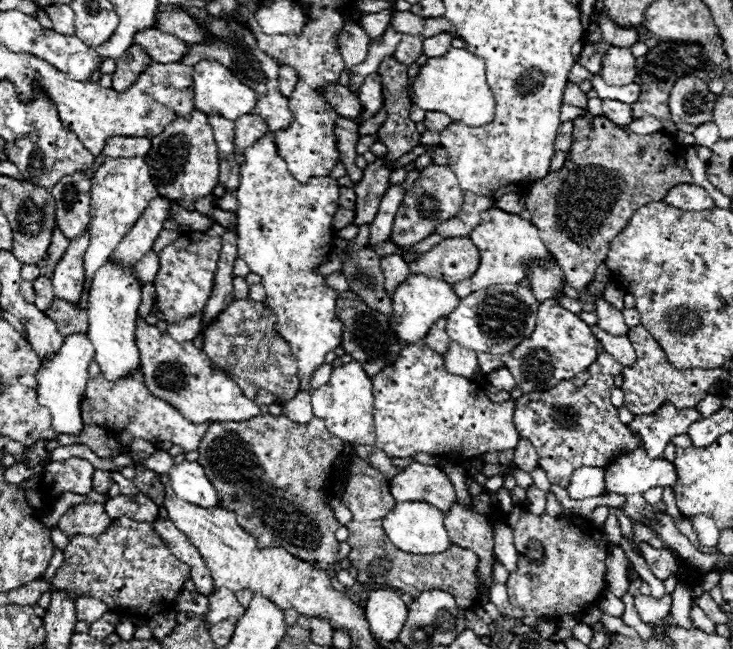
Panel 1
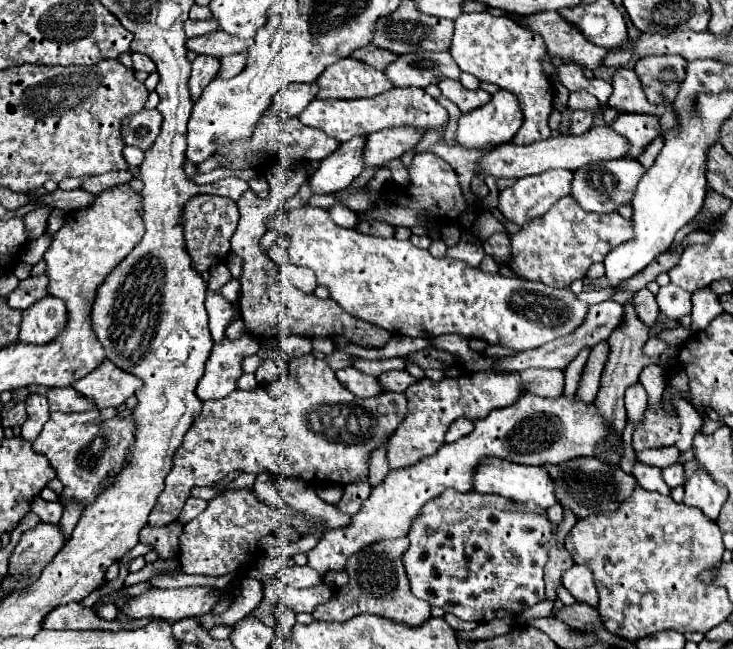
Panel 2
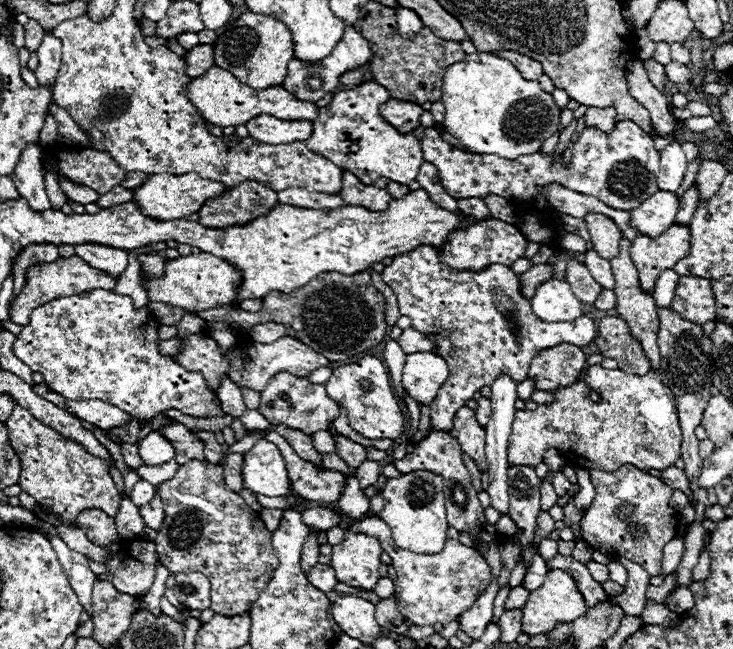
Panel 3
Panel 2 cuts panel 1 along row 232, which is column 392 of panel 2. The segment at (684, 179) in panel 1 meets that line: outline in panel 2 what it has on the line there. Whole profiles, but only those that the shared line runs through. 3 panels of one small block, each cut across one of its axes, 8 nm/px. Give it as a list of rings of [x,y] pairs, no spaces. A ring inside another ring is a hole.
[[[396,538],[396,540],[384,540],[378,544],[372,544],[364,548],[362,552],[354,554],[348,564],[346,572],[350,576],[350,582],[340,588],[332,600],[326,604],[318,606],[314,612],[316,620],[332,620],[332,622],[346,622],[358,614],[378,614],[386,616],[390,620],[402,622],[402,624],[422,624],[424,620],[430,618],[430,604],[416,598],[410,592],[408,576],[402,566],[402,554],[408,548],[406,538]]]

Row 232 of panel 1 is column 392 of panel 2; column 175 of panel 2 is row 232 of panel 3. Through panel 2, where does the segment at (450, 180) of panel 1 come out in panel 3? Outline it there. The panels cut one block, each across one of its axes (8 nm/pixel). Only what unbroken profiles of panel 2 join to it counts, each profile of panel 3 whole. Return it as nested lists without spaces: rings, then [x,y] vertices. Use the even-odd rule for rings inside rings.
[[[496,218],[472,224],[472,226],[468,226],[468,230],[454,232],[454,234],[450,234],[448,240],[450,242],[444,248],[440,248],[440,260],[458,270],[462,270],[462,268],[482,270],[488,264],[512,266],[516,260],[520,260],[524,256],[526,246],[528,246],[526,236],[514,224],[506,224]]]

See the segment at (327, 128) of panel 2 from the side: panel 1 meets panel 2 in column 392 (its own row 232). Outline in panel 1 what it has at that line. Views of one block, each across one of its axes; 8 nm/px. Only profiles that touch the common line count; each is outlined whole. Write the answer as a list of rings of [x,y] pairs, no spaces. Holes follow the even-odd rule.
[[[106,158],[92,178],[90,194],[92,194],[90,226],[88,226],[90,246],[86,250],[86,262],[84,262],[86,286],[80,296],[80,302],[76,304],[76,308],[80,310],[88,310],[88,292],[90,292],[94,274],[98,272],[100,266],[104,266],[104,262],[110,258],[118,242],[130,232],[130,228],[146,210],[148,202],[158,196],[158,190],[150,180],[150,172],[144,158]]]

